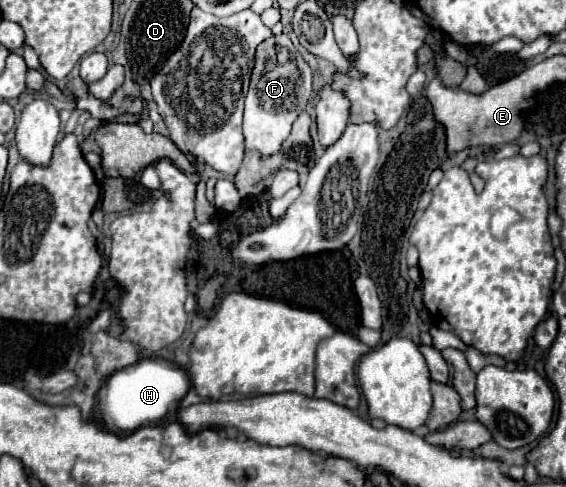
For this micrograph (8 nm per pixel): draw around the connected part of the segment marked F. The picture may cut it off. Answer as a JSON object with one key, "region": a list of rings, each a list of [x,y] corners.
{"region":[[[287,35],[271,37],[257,47],[255,69],[243,113],[243,137],[247,151],[259,151],[265,159],[275,155],[275,149],[279,149],[287,139],[293,121],[299,117],[299,113],[303,113],[311,97],[311,79],[311,67]]]}

